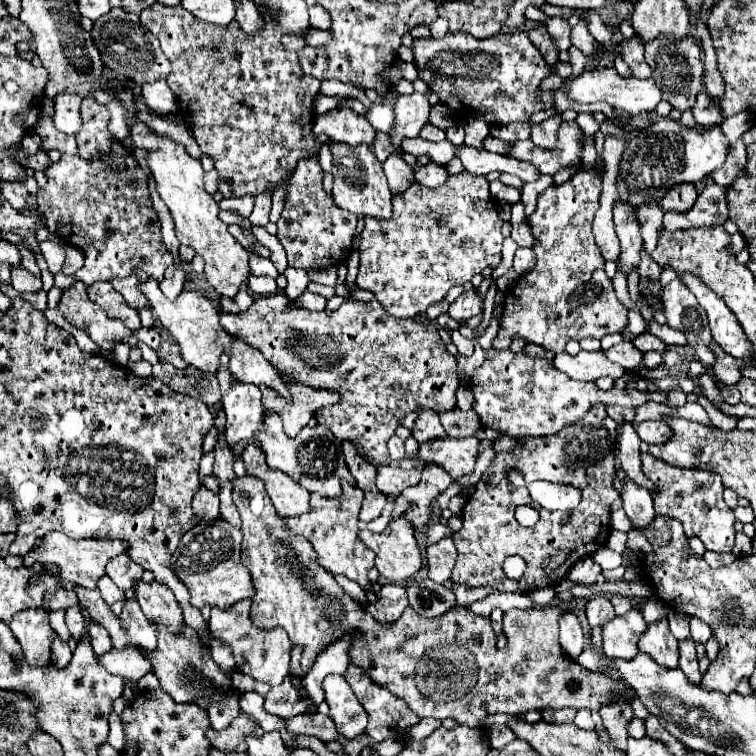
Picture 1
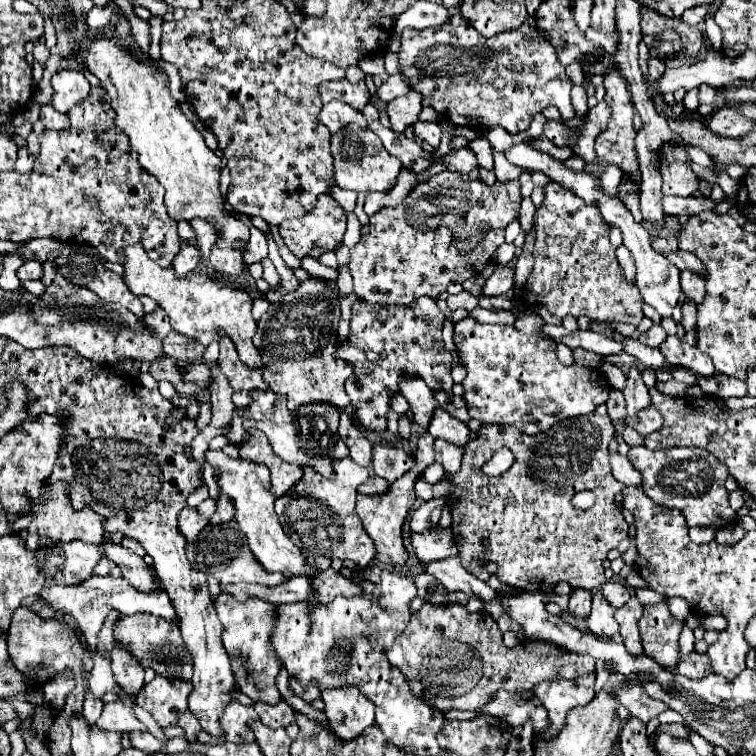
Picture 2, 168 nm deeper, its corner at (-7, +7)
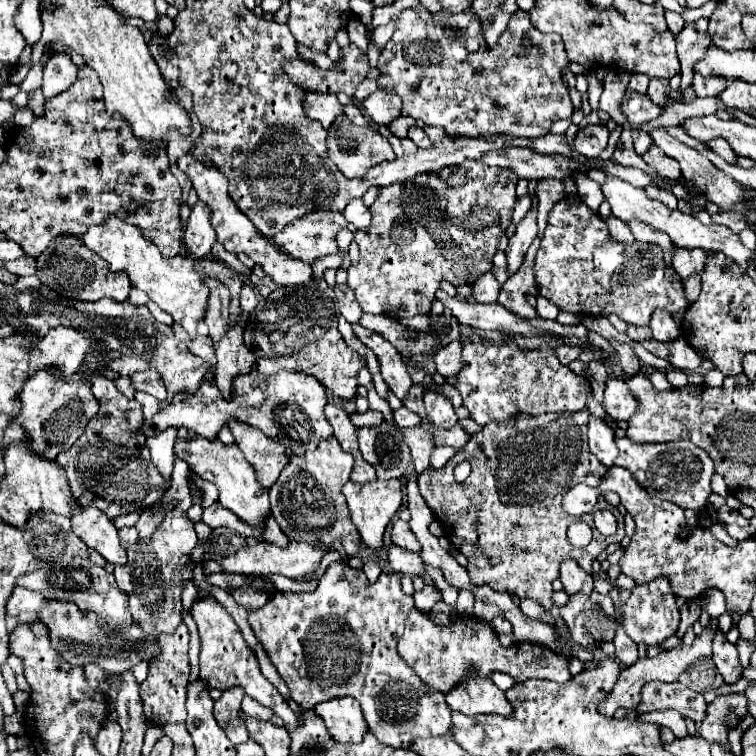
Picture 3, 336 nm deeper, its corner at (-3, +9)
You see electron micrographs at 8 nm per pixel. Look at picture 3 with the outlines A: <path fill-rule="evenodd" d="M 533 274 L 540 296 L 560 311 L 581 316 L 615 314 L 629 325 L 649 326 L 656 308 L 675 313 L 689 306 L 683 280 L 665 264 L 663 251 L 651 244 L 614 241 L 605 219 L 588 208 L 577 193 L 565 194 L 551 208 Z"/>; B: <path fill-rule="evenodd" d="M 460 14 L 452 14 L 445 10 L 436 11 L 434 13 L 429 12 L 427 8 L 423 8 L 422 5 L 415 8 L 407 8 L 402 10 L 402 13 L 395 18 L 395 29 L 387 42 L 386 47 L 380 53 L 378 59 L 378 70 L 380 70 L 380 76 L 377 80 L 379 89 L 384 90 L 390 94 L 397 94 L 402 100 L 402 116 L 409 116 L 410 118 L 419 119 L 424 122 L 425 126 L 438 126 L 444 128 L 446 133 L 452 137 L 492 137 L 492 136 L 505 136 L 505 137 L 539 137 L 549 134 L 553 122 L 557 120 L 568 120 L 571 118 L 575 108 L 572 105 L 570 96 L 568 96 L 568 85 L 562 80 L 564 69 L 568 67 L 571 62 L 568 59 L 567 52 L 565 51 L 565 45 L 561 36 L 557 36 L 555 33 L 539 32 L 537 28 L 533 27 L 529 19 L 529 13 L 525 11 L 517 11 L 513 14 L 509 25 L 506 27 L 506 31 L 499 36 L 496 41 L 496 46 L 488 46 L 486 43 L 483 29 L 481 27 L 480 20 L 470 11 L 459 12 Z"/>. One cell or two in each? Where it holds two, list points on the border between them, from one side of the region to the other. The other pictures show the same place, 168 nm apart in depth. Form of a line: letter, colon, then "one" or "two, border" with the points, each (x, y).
A: one
B: one

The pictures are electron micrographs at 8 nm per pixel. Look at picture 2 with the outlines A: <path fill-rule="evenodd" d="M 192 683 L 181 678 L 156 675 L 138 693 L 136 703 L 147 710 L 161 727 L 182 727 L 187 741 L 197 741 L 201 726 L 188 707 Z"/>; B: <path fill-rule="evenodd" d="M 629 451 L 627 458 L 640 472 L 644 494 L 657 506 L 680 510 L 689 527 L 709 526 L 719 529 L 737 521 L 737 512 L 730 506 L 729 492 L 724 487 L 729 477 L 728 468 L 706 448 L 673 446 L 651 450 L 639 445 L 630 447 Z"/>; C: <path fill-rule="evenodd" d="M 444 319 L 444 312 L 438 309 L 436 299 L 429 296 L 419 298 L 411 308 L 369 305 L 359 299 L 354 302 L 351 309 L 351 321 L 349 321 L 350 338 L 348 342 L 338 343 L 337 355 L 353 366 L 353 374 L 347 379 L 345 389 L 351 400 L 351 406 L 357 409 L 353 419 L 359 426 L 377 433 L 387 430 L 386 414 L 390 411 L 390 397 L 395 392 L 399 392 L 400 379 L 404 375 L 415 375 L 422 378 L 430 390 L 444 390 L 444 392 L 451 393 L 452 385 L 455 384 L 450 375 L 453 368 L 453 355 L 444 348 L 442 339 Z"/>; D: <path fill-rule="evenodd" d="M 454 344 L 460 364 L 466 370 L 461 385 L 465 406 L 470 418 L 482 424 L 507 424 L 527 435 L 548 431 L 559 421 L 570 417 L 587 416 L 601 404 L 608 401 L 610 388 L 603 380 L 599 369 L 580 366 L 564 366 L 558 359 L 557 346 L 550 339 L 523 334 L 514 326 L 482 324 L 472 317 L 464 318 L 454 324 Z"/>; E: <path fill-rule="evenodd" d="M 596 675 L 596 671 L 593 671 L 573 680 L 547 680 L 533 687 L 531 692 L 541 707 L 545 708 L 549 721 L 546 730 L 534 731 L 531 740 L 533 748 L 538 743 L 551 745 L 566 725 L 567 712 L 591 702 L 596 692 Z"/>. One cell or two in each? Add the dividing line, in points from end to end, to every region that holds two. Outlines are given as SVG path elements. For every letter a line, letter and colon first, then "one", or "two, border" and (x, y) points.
A: one
B: one
C: one
D: one
E: one

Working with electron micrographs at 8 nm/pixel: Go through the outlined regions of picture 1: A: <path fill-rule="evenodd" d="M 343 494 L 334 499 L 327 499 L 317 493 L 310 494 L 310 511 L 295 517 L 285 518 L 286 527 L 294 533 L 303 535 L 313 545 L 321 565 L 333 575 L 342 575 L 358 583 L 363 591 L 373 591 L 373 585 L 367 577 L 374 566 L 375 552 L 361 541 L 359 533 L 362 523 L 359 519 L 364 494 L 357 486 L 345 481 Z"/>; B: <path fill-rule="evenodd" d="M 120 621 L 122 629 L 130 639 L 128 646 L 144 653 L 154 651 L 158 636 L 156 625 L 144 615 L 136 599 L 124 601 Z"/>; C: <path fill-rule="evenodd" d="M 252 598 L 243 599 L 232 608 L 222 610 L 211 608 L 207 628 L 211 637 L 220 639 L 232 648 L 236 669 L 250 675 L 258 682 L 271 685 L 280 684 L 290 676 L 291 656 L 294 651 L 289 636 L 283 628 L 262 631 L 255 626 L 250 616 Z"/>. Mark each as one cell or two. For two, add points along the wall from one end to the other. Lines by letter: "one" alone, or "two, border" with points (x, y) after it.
A: one
B: one
C: one

